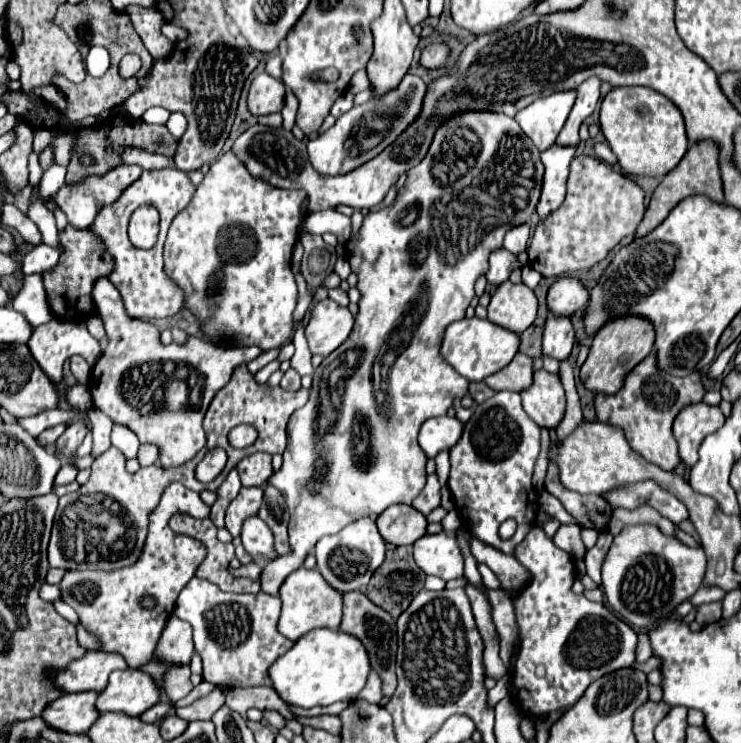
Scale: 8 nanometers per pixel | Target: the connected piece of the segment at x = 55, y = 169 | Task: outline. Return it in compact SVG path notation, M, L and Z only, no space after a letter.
M51 166L49 170L45 170L41 182L39 182L39 202L47 202L53 200L53 196L57 194L57 190L65 184L65 168L63 166Z

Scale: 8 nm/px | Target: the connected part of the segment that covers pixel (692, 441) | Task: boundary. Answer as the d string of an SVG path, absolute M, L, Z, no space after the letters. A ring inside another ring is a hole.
M705 402L685 406L675 422L673 422L673 436L679 444L679 456L685 464L697 464L697 448L707 434L719 430L725 422L723 412L719 406L709 406Z

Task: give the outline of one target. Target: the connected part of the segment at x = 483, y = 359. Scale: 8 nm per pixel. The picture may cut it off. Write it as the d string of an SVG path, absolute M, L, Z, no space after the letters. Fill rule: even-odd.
M477 316L463 318L459 322L453 322L447 326L443 340L441 340L441 356L443 360L453 366L461 376L465 376L469 382L481 382L489 374L495 374L505 364L511 362L513 354L519 350L519 336L499 328L497 324L489 320L481 320Z

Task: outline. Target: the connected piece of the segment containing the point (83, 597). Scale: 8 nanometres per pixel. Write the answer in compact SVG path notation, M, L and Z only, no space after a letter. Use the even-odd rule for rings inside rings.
M173 482L165 488L161 502L151 512L149 534L137 564L121 570L69 570L65 572L59 588L61 600L69 604L85 628L101 638L103 648L109 652L119 652L131 668L139 668L149 662L153 656L155 644L161 636L161 630L169 616L173 614L175 600L181 588L195 576L197 566L205 558L205 546L189 536L175 534L169 528L169 518L175 514L187 514L193 518L209 518L211 506L207 506L201 496L179 482ZM143 596L155 596L157 606L145 610L139 606Z

